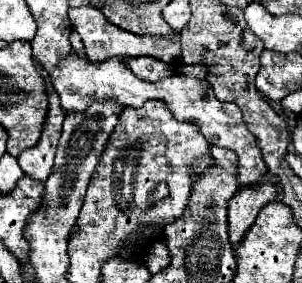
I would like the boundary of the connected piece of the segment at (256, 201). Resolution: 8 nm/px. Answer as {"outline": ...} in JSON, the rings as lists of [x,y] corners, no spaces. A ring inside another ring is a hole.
{"outline":[[[265,182],[265,184],[251,184],[243,186],[243,190],[237,190],[237,194],[231,198],[231,208],[227,214],[229,220],[229,238],[233,246],[239,244],[239,238],[249,230],[251,222],[257,218],[259,210],[275,202],[279,196],[277,184],[275,182]]]}

